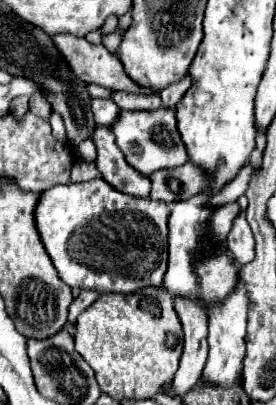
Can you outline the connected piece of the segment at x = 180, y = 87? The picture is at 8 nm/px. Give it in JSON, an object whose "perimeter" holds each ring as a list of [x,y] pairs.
{"perimeter":[[[186,74],[184,80],[178,80],[178,82],[170,84],[170,86],[166,86],[166,88],[160,92],[160,98],[162,98],[162,102],[164,102],[168,108],[174,108],[174,106],[178,104],[178,100],[184,96],[184,92],[186,92],[190,86],[192,86],[192,78]]]}

